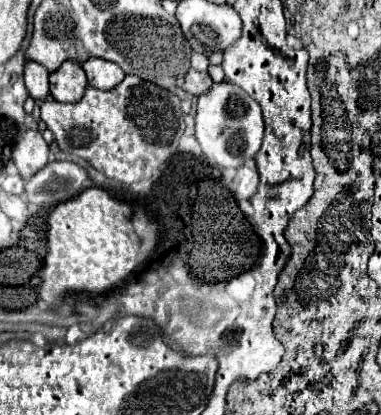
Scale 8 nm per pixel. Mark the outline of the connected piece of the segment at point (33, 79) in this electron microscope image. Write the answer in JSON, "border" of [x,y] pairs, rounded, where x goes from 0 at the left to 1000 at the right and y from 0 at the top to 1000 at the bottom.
{"border":[[[68,149],[63,159],[63,198],[89,241],[115,241],[131,217],[126,217],[126,169],[105,159],[100,149]]]}

